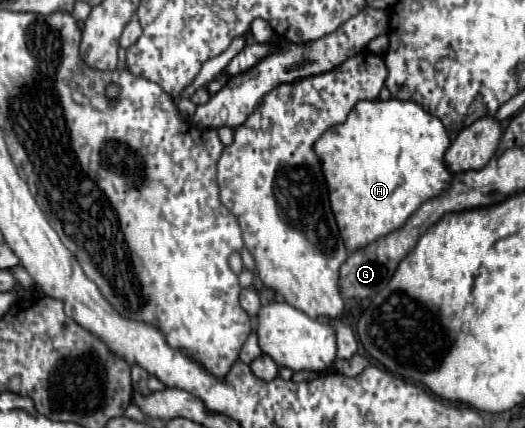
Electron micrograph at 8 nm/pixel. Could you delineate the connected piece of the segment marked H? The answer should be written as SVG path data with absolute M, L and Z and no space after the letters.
M399 99L359 101L345 123L327 129L315 141L313 151L321 159L331 211L349 251L357 251L393 229L399 229L423 201L437 197L437 193L447 189L451 173L443 163L443 155L449 145L449 135L437 117L423 111L421 105L413 101Z

